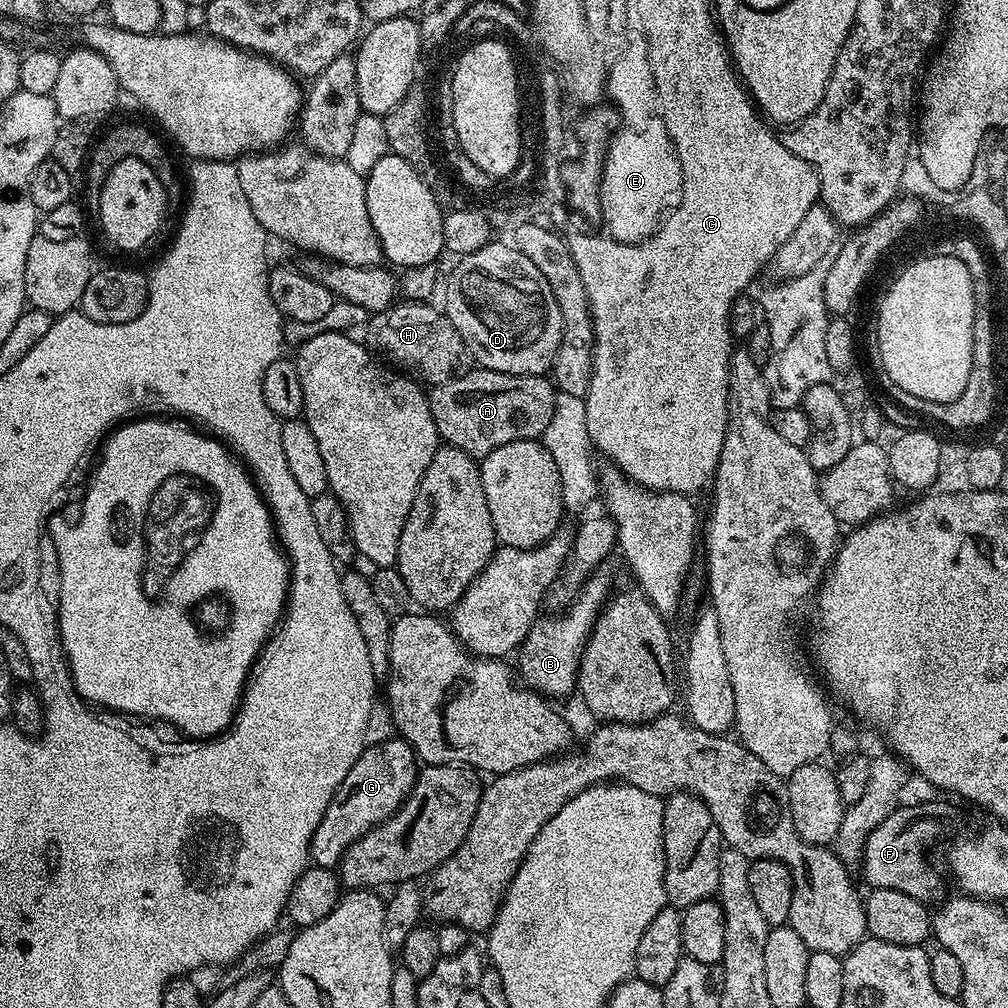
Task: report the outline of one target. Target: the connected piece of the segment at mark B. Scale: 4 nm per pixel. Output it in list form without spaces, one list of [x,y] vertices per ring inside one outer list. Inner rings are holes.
[[[589,575],[580,597],[568,608],[568,616],[556,616],[553,620],[541,619],[533,624],[528,631],[528,637],[518,649],[520,656],[520,672],[524,675],[523,683],[527,687],[543,694],[545,697],[564,696],[576,688],[576,677],[580,670],[580,656],[584,645],[596,625],[602,605],[609,599],[608,580],[604,576]],[[544,620],[544,621],[543,621]]]

